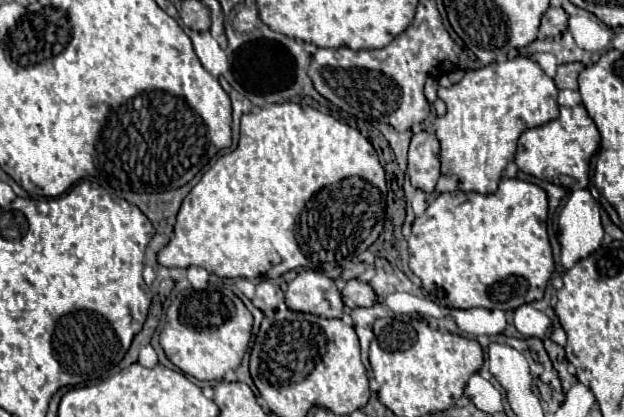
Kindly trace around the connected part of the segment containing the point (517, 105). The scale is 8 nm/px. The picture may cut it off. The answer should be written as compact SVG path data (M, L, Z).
M516 57L512 61L494 63L488 67L468 71L468 73L464 73L464 77L456 85L452 85L448 89L440 87L438 97L446 103L448 111L444 117L438 117L434 121L434 129L436 129L438 141L442 145L442 151L440 151L442 171L440 171L436 193L458 191L458 189L460 191L494 193L498 189L504 167L510 163L510 159L514 159L516 141L522 135L522 131L530 129L530 127L538 127L538 125L548 123L558 117L558 103L556 103L558 89L556 89L556 85L540 69L540 65L528 57Z

